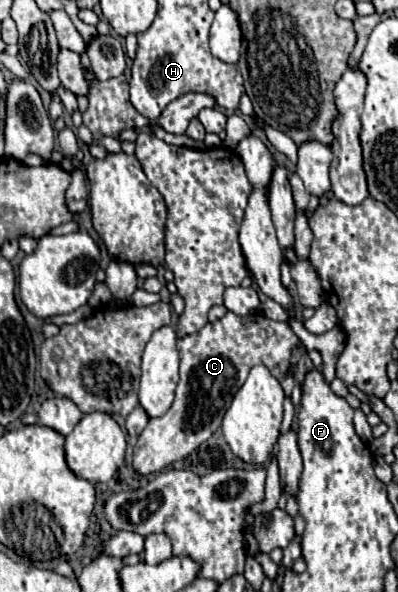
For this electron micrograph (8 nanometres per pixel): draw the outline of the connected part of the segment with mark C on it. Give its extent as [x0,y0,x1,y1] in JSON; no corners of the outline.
[133,313,301,475]

